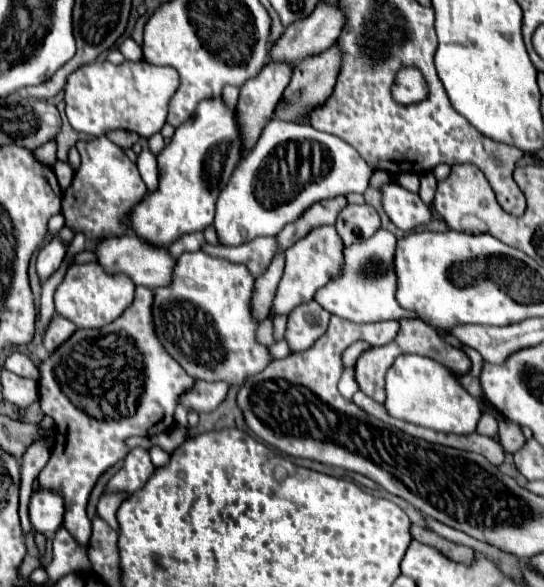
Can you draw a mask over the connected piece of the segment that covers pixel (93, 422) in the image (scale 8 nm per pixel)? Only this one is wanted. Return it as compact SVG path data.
M136 287L134 301L130 307L112 323L100 329L78 329L74 335L64 341L54 353L40 361L38 365L38 393L40 393L40 407L44 415L50 415L56 421L56 441L52 447L50 461L38 475L38 483L42 489L58 491L64 499L64 521L62 527L76 537L78 545L88 545L90 539L90 519L86 514L88 498L96 479L114 463L124 459L122 469L108 481L106 493L132 493L140 491L146 485L146 479L154 473L154 463L148 455L148 449L136 447L128 453L124 439L132 435L158 435L172 427L174 409L178 405L178 395L188 389L194 379L184 373L184 369L166 353L160 345L154 325L152 325L152 289Z

